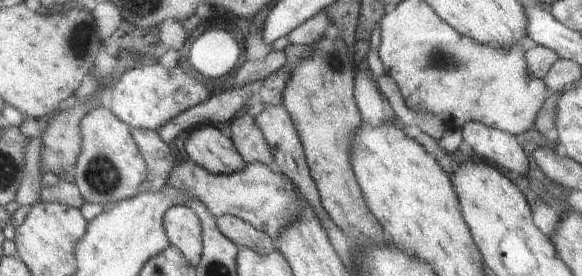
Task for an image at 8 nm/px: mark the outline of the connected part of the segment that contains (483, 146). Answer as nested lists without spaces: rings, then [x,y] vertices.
[[[470,120],[462,127],[463,141],[472,149],[474,158],[487,164],[494,162],[517,178],[528,171],[528,157],[516,141],[500,128],[490,127],[482,120]]]

